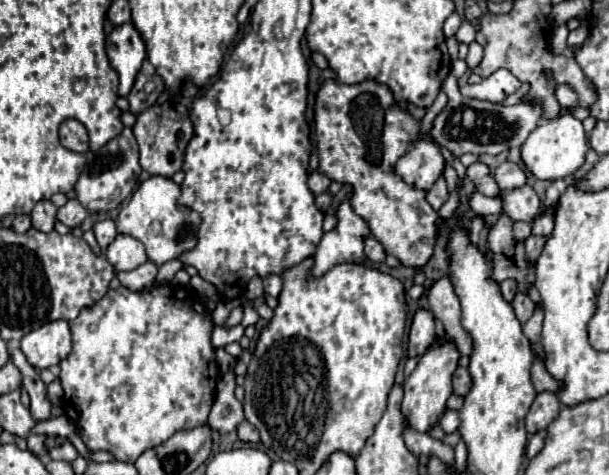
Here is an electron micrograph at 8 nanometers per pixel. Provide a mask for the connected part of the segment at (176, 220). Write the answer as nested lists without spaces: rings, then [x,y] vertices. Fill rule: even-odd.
[[[151,176],[139,184],[139,188],[133,192],[131,200],[119,210],[117,232],[141,240],[147,250],[147,256],[157,266],[165,264],[167,260],[179,258],[181,252],[191,250],[197,244],[199,216],[195,212],[183,210],[179,206],[179,202],[177,202],[179,194],[181,194],[181,188],[171,178]]]

